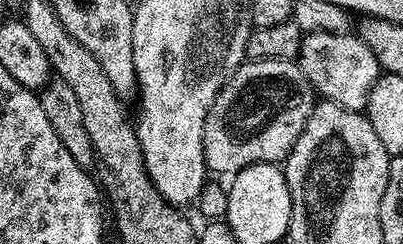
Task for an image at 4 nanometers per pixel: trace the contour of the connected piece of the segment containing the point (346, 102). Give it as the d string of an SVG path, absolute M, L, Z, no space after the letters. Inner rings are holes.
M307 32L302 38L296 59L300 75L307 78L318 97L335 102L352 112L361 112L369 103L375 82L383 74L381 64L357 34Z

